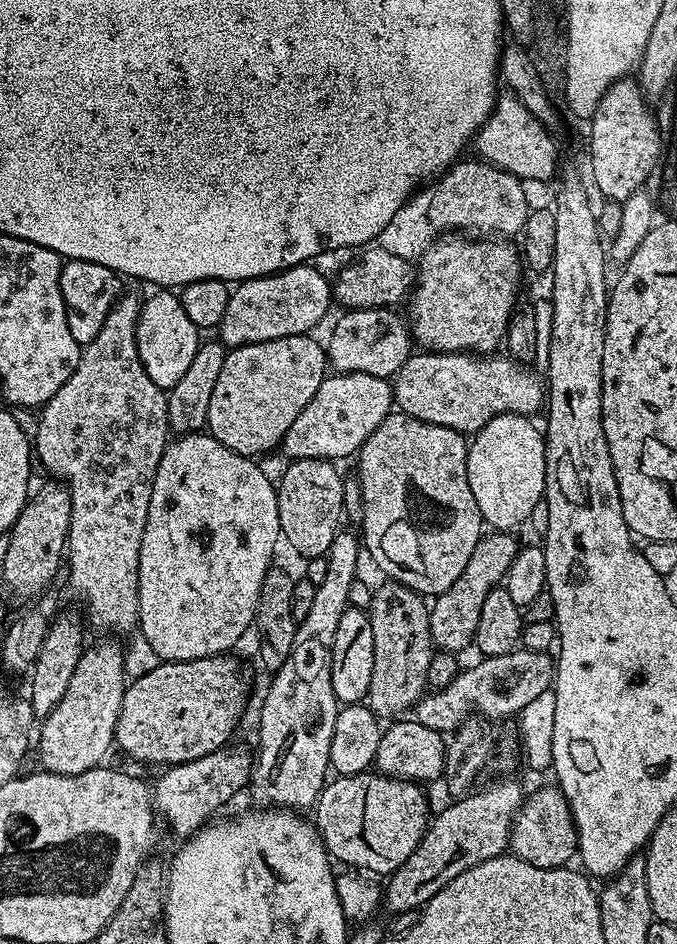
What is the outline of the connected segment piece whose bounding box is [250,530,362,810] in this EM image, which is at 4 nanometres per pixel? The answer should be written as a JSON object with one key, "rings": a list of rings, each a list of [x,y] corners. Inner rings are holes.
{"rings":[[[347,530],[336,533],[334,542],[330,542],[326,562],[326,578],[316,585],[314,603],[306,618],[298,621],[293,650],[286,662],[271,677],[272,685],[260,704],[260,753],[257,751],[252,766],[250,793],[257,800],[257,805],[285,810],[311,809],[320,797],[330,776],[330,738],[334,738],[334,722],[338,711],[338,701],[332,685],[332,647],[334,634],[338,634],[338,622],[342,614],[350,607],[348,595],[350,586],[358,578],[356,572],[360,568],[360,552],[362,556],[362,540]]]}

